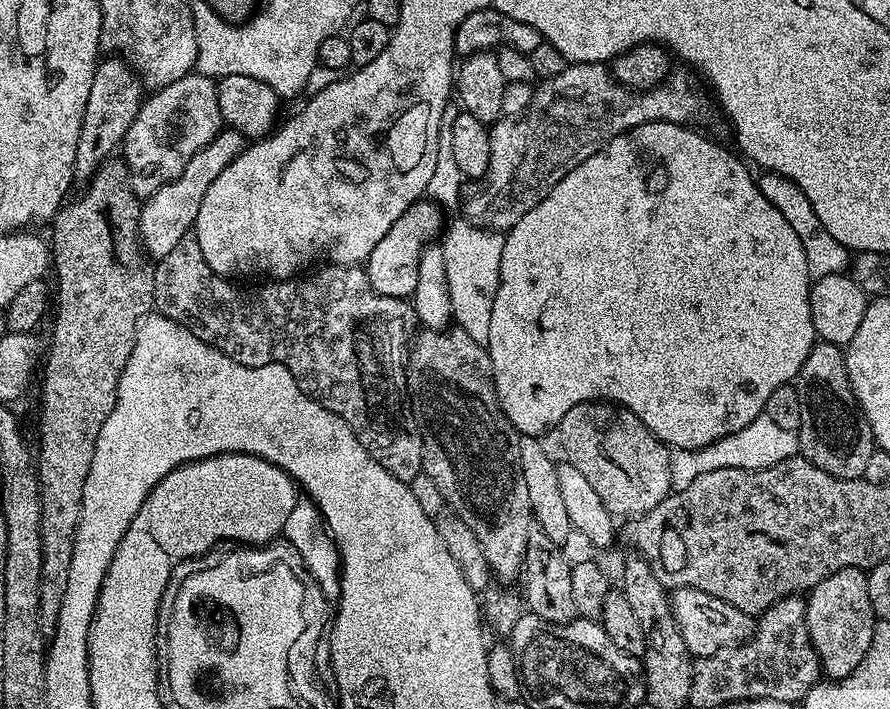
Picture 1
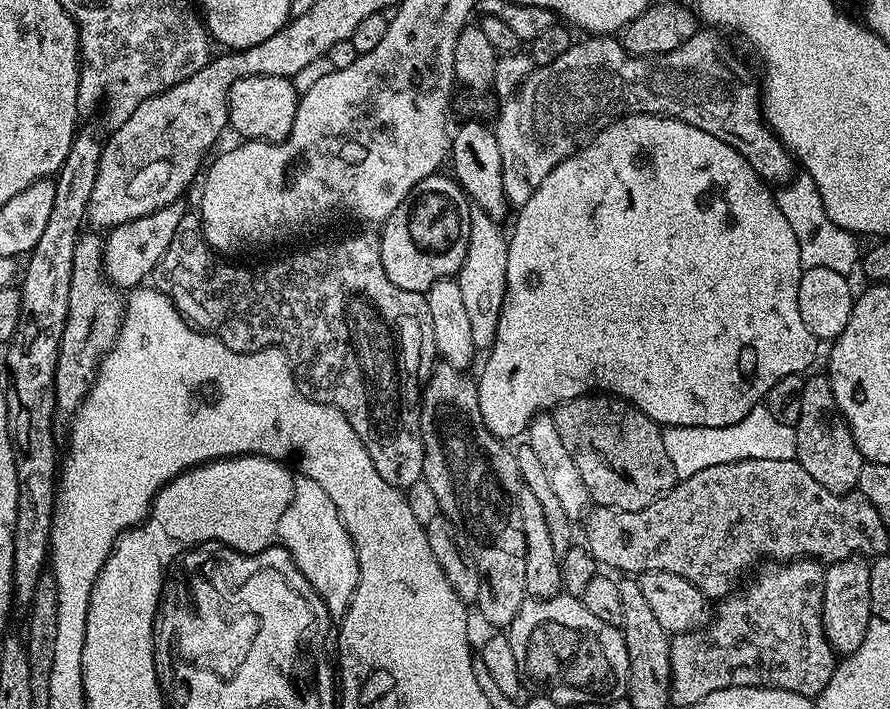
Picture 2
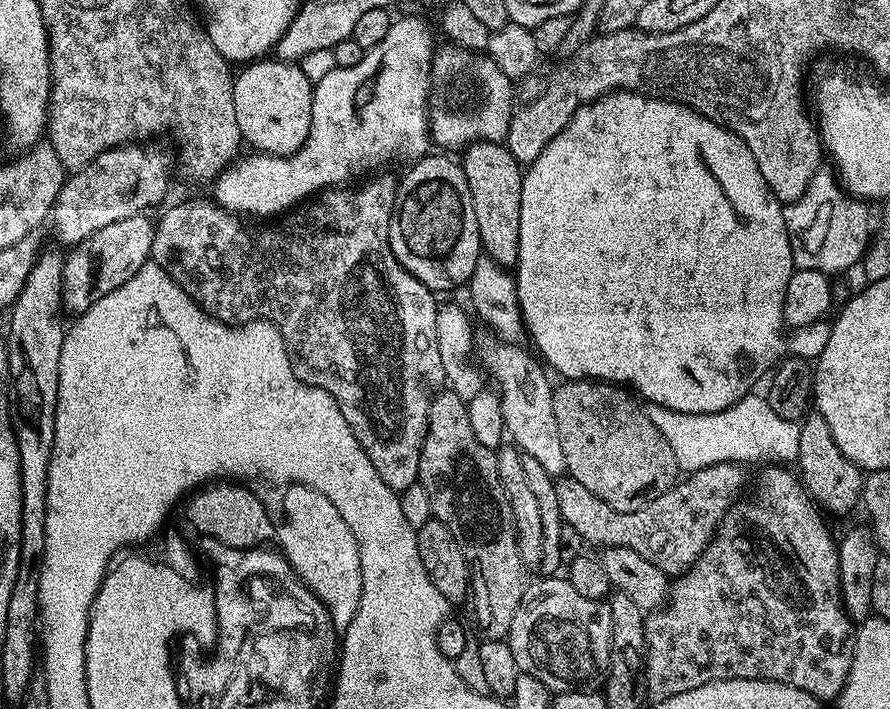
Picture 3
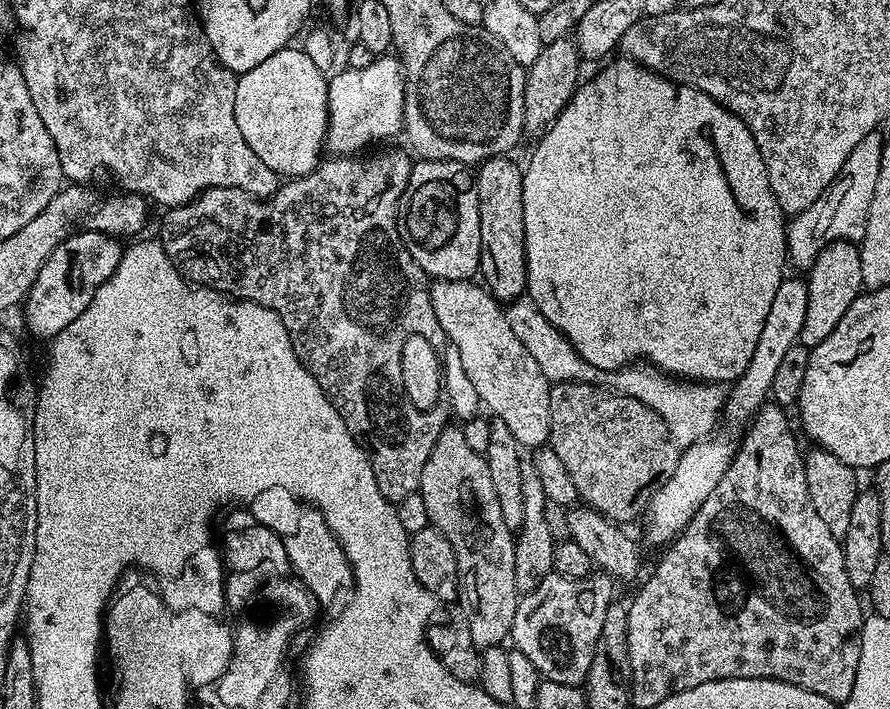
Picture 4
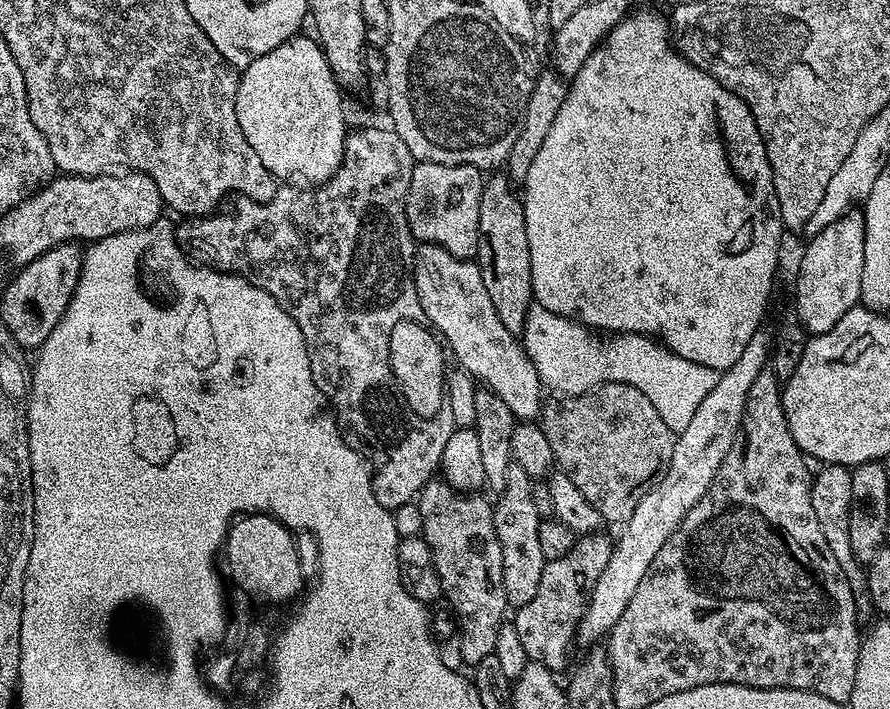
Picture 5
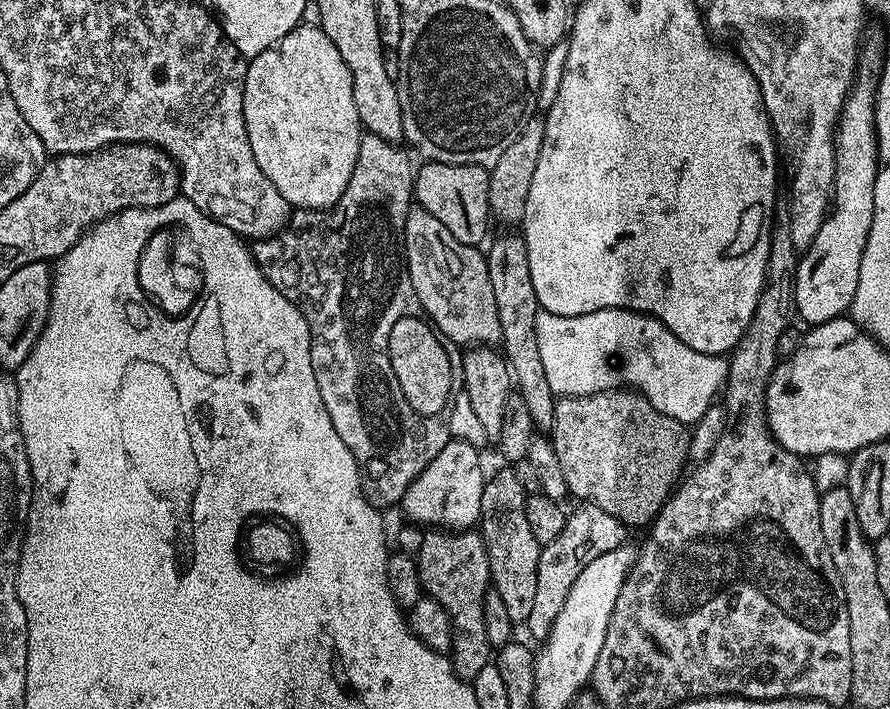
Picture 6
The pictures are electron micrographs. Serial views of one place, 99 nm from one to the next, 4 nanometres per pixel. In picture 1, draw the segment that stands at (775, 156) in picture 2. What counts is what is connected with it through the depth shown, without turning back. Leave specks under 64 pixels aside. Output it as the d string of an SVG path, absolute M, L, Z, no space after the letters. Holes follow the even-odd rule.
M569 63L562 74L535 85L525 115L501 118L491 125L490 166L479 182L463 189L463 215L481 228L513 228L518 218L530 214L574 166L586 162L590 154L599 152L618 134L663 120L696 126L711 114L712 108L714 112L713 97L701 77L684 66L677 72L669 71L652 88L629 91L604 64Z

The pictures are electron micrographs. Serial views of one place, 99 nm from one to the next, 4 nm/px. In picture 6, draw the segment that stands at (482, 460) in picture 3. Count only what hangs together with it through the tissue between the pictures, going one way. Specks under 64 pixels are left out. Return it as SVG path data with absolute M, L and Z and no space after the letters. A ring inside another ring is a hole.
M428 530L416 556L421 589L445 608L452 628L450 659L452 669L463 680L471 681L490 662L490 645L486 638L484 598L489 595L490 562L486 546L476 530Z

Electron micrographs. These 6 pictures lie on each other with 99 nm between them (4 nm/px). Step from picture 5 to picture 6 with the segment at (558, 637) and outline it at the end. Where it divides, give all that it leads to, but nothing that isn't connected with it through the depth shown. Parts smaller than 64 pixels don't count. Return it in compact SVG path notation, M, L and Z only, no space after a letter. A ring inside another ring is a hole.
M581 503L580 508L567 513L562 534L554 538L554 542L543 545L538 558L538 590L534 590L534 603L530 609L530 618L526 622L526 629L536 642L543 640L550 634L550 626L554 626L554 618L558 618L558 610L562 610L562 602L566 602L566 594L570 586L574 586L578 574L598 558L598 554L606 554L614 550L619 544L625 543L626 526L618 518L606 514L597 504Z

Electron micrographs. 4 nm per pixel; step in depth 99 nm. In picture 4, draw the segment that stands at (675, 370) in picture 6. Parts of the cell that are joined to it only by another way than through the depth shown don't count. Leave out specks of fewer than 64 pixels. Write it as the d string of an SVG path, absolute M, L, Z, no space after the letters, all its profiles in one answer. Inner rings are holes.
M525 294L511 301L507 305L506 311L510 330L514 330L518 342L522 342L522 346L526 346L526 350L530 350L534 362L538 362L542 374L546 374L546 378L552 384L569 382L595 384L607 386L611 391L621 392L623 396L638 398L638 402L650 406L650 410L654 410L654 414L658 414L658 418L662 418L662 422L666 422L672 435L672 441L681 450L697 444L700 440L707 440L717 431L726 399L725 389L721 385L707 382L685 382L683 379L660 371L656 365L647 362L633 362L614 372L603 372L590 366L590 362L583 360L574 350L571 342L553 324L546 322L546 318L540 313L531 296Z

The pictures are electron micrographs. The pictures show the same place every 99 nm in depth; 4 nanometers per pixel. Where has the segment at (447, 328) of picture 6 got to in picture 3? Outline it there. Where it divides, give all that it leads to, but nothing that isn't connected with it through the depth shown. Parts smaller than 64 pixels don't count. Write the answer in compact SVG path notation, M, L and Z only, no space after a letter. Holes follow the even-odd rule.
M499 338L491 339L485 342L481 352L479 349L478 360L480 356L479 363L483 371L500 383L498 395L507 439L523 455L538 461L546 469L546 474L550 474L553 478L565 475L568 471L566 454L562 454L562 438L558 434L558 421L554 419L552 401L554 384L553 381L548 381L549 373L527 347L519 348L521 346L519 343L505 342Z

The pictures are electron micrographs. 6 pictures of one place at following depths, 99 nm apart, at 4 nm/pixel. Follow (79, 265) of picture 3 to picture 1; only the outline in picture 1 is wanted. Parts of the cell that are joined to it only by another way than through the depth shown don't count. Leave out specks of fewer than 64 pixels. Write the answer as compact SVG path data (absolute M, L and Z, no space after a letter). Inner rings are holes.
M221 130L170 182L163 184L153 196L147 197L140 205L140 243L147 255L153 261L161 260L182 238L186 233L193 231L198 218L198 210L202 210L202 198L206 198L206 190L210 190L210 182L238 158L238 154L244 151L246 147L245 137L238 132L231 130Z

